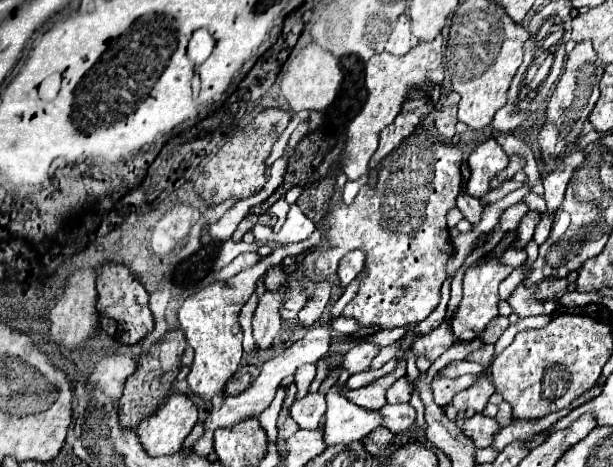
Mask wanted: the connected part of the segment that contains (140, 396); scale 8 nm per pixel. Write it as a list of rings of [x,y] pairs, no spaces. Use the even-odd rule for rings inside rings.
[[[168,330],[168,334],[162,338],[158,346],[154,346],[148,354],[140,356],[138,370],[126,380],[124,394],[120,398],[120,408],[118,408],[118,418],[120,426],[124,428],[136,428],[142,420],[150,418],[164,402],[168,396],[178,372],[180,372],[180,356],[184,354],[186,348],[186,338],[180,330]]]

